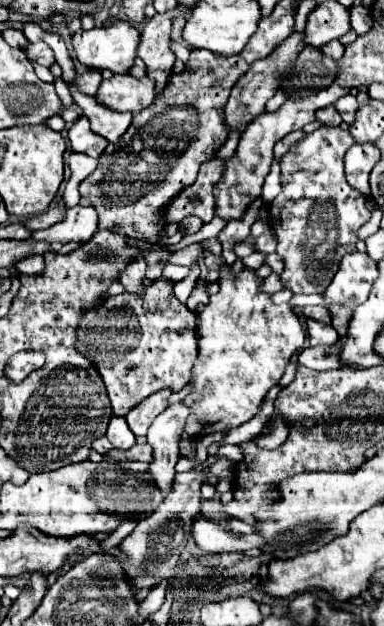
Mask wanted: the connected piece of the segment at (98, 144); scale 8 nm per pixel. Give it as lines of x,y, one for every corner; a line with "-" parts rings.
81,116
69,128
69,136
71,136
71,148
75,152
85,152
87,156
93,156
93,158
99,158
103,154
103,150
107,148
107,144
109,144
105,138
91,132
87,116

